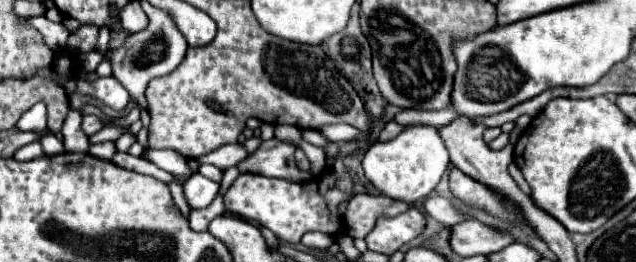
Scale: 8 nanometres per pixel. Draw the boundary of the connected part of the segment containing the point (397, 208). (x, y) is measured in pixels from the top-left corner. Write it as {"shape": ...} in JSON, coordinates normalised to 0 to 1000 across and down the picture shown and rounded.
{"shape":[[[560,748],[550,763],[541,817],[544,885],[553,908],[572,908],[585,878],[594,824],[626,824],[642,794],[645,779],[607,748]]]}

